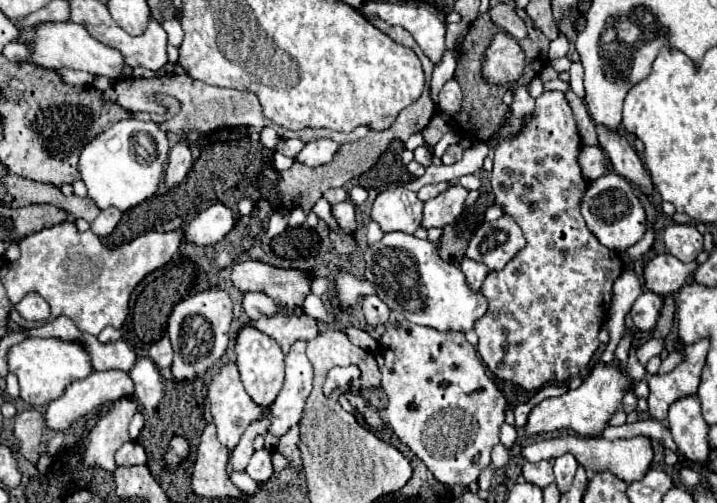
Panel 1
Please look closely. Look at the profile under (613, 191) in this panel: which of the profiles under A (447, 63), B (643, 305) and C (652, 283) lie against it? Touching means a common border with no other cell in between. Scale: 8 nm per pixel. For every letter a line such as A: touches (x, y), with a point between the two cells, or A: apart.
A: apart
B: apart
C: apart

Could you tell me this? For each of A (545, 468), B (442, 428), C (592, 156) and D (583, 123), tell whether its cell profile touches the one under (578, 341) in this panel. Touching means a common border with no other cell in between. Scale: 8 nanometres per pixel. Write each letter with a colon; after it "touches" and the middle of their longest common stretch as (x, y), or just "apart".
A: apart
B: touches (483, 363)
C: touches (580, 164)
D: touches (573, 116)

